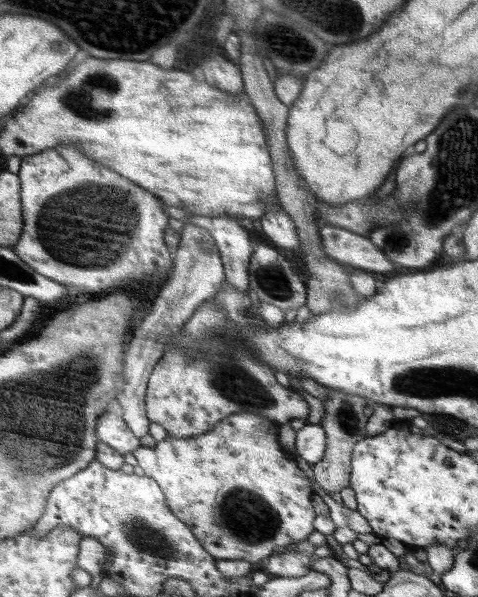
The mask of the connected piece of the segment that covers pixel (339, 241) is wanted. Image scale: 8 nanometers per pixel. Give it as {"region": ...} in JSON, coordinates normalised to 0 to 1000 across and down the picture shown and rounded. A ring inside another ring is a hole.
{"region":[[[680,379],[669,384],[672,407],[688,432],[730,449],[764,456],[822,456],[826,444],[795,414],[768,395],[709,379]]]}

